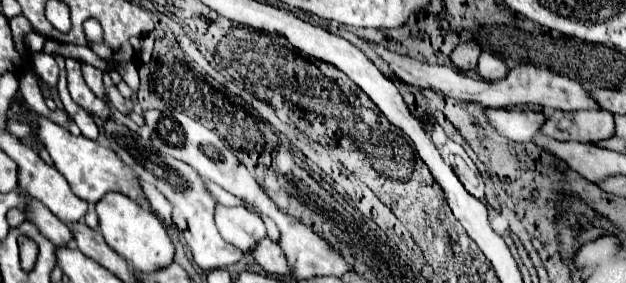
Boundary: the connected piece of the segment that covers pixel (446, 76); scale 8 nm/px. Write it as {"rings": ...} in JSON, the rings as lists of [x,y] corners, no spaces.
{"rings":[[[370,44],[370,46],[390,64],[394,74],[402,82],[418,86],[418,88],[432,90],[432,92],[442,94],[442,96],[458,98],[458,100],[464,100],[464,102],[474,102],[474,104],[480,104],[480,106],[486,106],[486,108],[506,108],[506,106],[518,106],[518,104],[540,104],[544,108],[564,110],[564,112],[576,112],[576,110],[588,110],[588,108],[598,110],[596,102],[588,96],[588,92],[578,82],[574,82],[566,76],[560,76],[552,70],[546,70],[546,68],[534,68],[530,64],[520,64],[514,70],[510,70],[506,78],[496,80],[496,82],[488,82],[488,80],[468,78],[468,76],[464,76],[464,74],[460,74],[460,72],[456,72],[448,66],[422,64],[414,58],[394,54],[388,48],[382,48],[382,46],[376,46],[376,44]]]}

